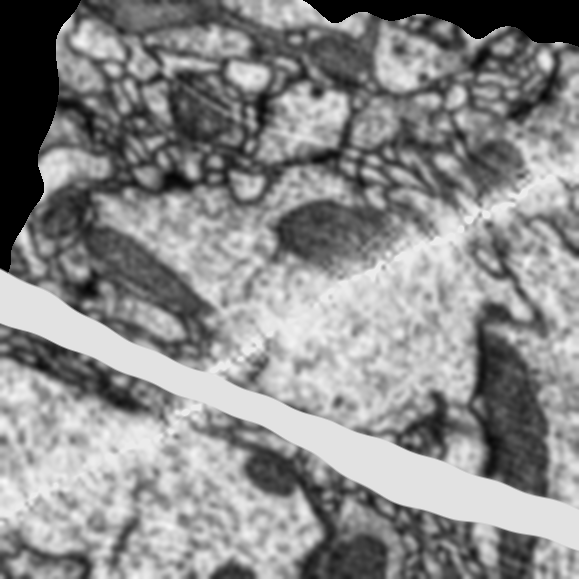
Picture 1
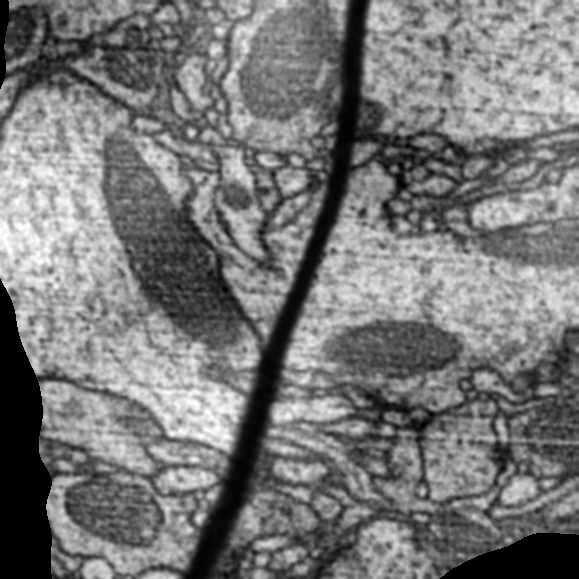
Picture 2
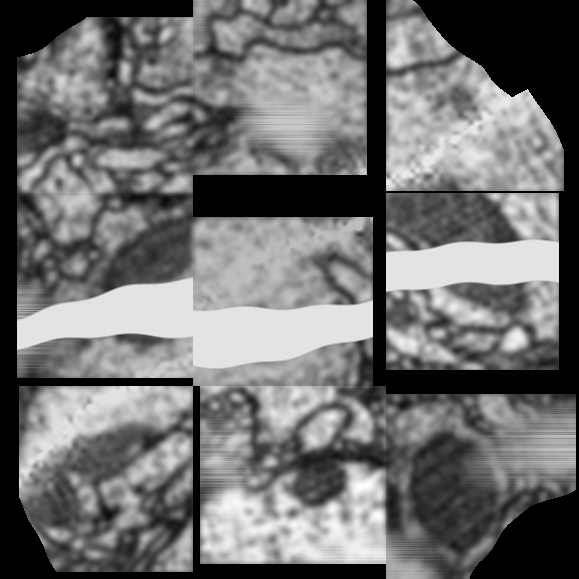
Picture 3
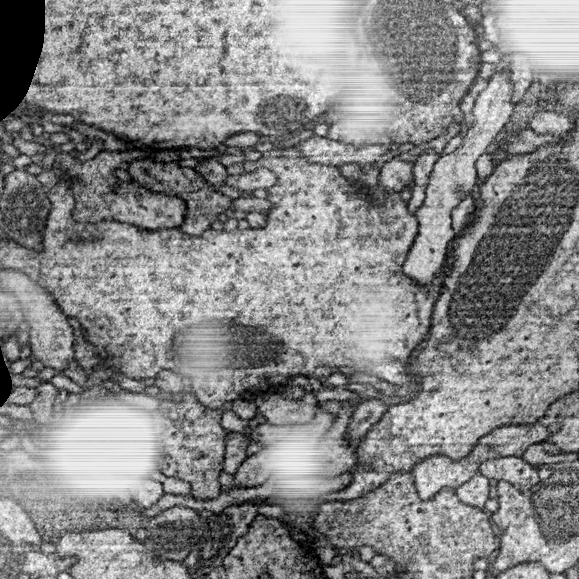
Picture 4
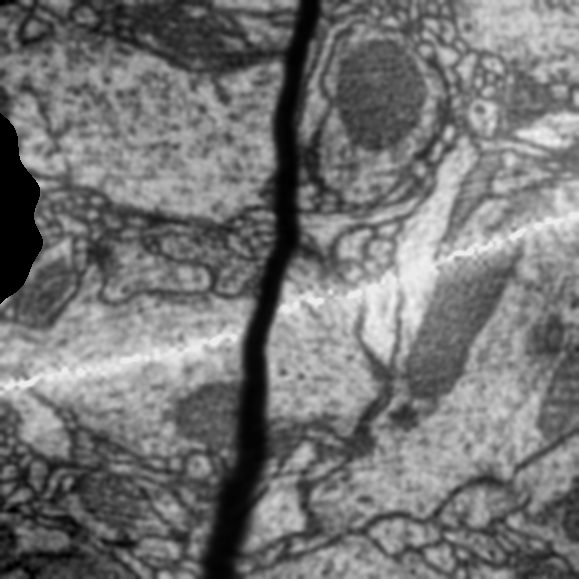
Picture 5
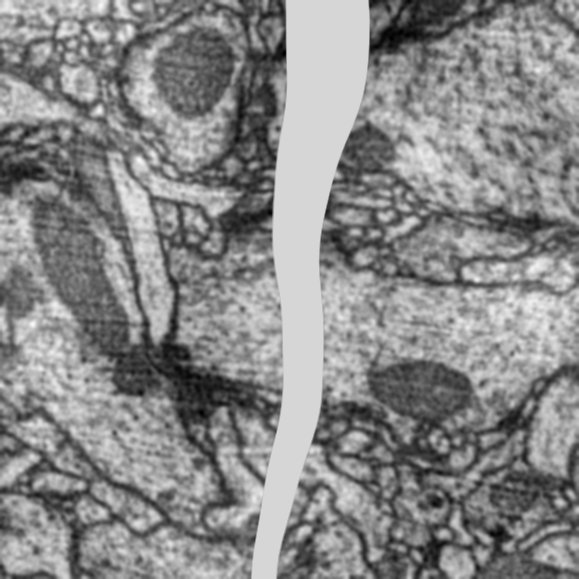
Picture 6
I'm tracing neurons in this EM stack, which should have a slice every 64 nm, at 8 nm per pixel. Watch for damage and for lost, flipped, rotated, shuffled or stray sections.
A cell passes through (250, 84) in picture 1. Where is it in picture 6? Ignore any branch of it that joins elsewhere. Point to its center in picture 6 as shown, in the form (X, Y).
(457, 563)

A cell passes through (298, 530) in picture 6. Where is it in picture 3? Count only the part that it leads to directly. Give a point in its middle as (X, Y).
(179, 108)

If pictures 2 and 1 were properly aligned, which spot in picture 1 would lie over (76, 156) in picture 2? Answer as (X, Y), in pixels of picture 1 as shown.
(551, 568)

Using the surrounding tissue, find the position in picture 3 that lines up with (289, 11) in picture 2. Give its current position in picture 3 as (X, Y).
(476, 530)

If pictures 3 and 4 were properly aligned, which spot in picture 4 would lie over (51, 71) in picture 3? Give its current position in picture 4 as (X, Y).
(249, 578)

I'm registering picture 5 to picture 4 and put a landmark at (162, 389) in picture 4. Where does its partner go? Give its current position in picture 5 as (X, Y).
(186, 470)

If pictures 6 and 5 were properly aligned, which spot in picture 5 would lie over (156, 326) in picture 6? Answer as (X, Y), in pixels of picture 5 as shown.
(382, 368)

